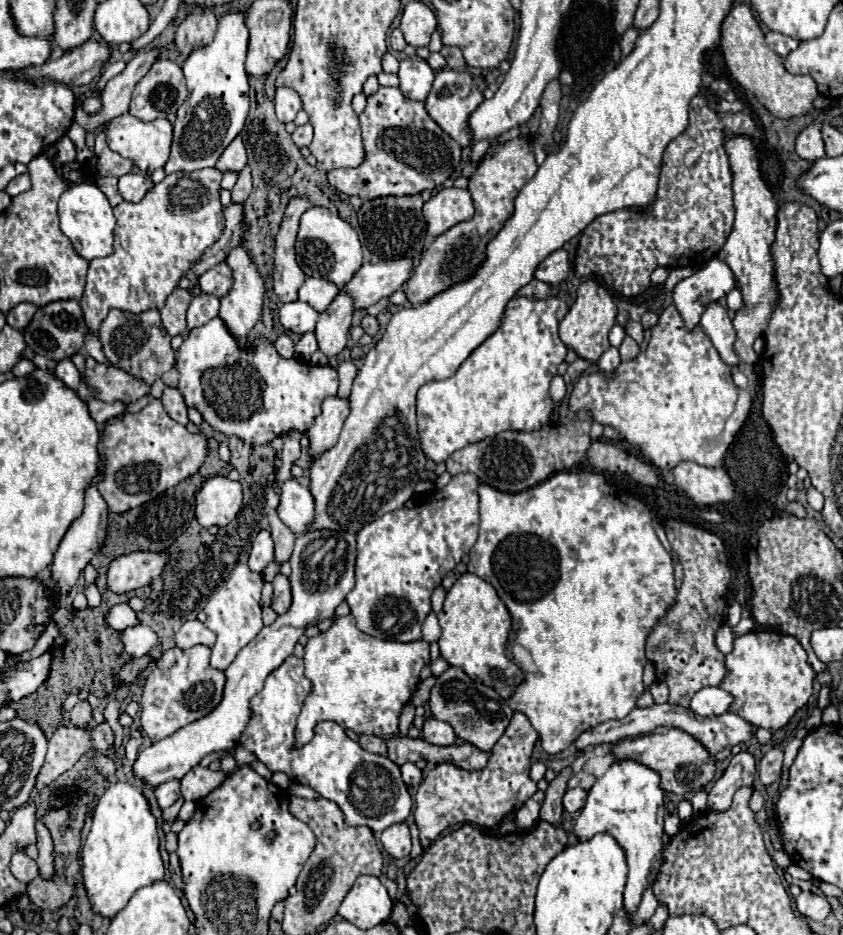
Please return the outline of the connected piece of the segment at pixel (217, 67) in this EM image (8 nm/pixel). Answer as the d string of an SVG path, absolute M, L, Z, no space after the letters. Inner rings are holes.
M229 9L219 19L213 41L207 45L199 45L189 53L183 65L189 97L177 111L171 157L165 165L165 173L189 173L195 169L215 167L221 153L243 129L249 111L249 85L245 73L249 29L245 25L245 17L245 11Z

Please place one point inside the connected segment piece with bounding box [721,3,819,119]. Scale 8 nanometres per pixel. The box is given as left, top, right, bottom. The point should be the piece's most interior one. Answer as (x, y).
(753, 65)

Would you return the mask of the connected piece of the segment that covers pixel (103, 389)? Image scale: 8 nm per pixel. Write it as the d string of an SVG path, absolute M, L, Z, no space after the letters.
M87 357L87 383L97 389L97 399L113 403L113 401L125 401L133 403L139 397L149 393L149 385L143 381L137 381L129 373L117 369L117 367L105 367L97 363L95 359Z

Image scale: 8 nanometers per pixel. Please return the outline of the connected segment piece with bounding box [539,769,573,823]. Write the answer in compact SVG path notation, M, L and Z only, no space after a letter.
M565 769L561 775L557 775L551 781L549 789L545 791L545 801L541 805L541 815L539 815L541 821L547 821L547 823L559 823L561 821L561 815L563 815L561 799L563 799L563 793L567 789L567 779L571 775L573 775L571 769Z

